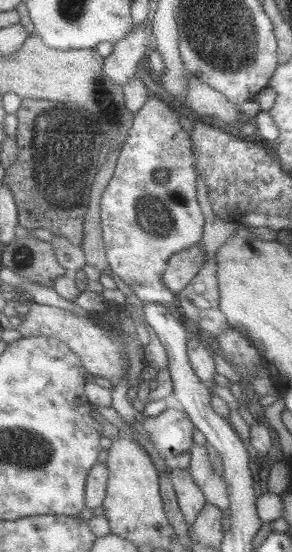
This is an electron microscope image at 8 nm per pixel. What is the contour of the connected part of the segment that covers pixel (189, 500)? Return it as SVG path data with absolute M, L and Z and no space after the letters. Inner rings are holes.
M173 465L169 474L171 482L176 492L176 499L181 512L185 517L185 522L192 528L197 520L199 511L206 502L203 491L195 484L189 470Z

